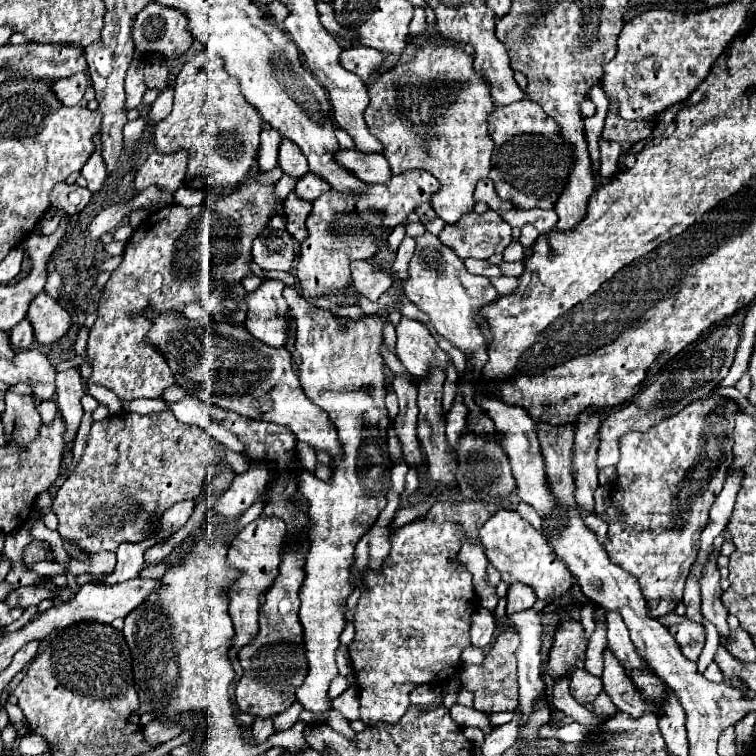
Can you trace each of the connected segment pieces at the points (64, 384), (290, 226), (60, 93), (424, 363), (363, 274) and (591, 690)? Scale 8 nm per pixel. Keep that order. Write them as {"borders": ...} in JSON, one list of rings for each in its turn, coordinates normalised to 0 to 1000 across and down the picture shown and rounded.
{"borders":[[[[91,487],[86,492],[75,492],[75,534],[78,545],[83,548],[83,556],[89,561],[89,574],[86,574],[86,590],[94,587],[110,550],[110,537],[107,537],[107,524],[112,519],[112,511],[107,505],[104,487]]],[[[385,254],[374,265],[374,283],[377,283],[377,291],[380,291],[380,307],[396,320],[401,320],[403,312],[406,312],[403,291],[409,286],[409,278],[411,278],[411,267],[393,262],[390,254]]],[[[107,95],[107,98],[97,98],[97,103],[73,106],[70,122],[83,135],[83,140],[99,140],[102,130],[110,130],[115,114],[118,114],[118,103],[112,95]]],[[[530,421],[522,439],[522,468],[541,495],[557,500],[573,484],[591,487],[594,471],[575,455],[562,429],[544,421]]],[[[467,347],[464,362],[467,362],[467,384],[488,397],[499,397],[520,376],[520,368],[509,362],[509,357],[493,357],[488,347]]],[[[761,886],[755,892],[755,921],[766,929],[784,929],[790,923],[790,918],[798,913],[798,905],[792,897],[782,894],[776,886]]]]}

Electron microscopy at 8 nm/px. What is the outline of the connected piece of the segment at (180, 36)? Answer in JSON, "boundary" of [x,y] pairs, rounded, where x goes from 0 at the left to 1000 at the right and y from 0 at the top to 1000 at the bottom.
{"boundary":[[[197,3],[194,11],[189,11],[181,24],[179,24],[179,37],[176,37],[176,56],[179,63],[189,71],[213,71],[216,77],[237,77],[242,74],[253,58],[255,58],[255,48],[247,40],[247,24],[242,16],[231,13],[231,11],[221,11],[213,8],[208,3]]]}

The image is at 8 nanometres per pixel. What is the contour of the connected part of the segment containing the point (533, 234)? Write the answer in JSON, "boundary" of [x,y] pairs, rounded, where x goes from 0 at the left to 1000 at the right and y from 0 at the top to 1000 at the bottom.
{"boundary":[[[697,296],[697,299],[692,299],[692,302],[689,302],[687,320],[692,323],[692,331],[694,331],[694,336],[700,336],[700,333],[702,333],[702,325],[708,323],[710,312],[713,312],[713,307],[710,307],[710,302],[708,302],[708,299]]]}

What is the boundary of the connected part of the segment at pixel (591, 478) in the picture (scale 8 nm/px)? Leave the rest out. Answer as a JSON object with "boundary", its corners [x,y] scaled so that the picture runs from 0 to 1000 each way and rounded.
{"boundary":[[[769,548],[766,563],[761,571],[761,603],[758,603],[758,635],[761,635],[761,664],[769,675],[784,677],[787,661],[784,651],[790,648],[790,569],[795,556],[790,548]]]}

